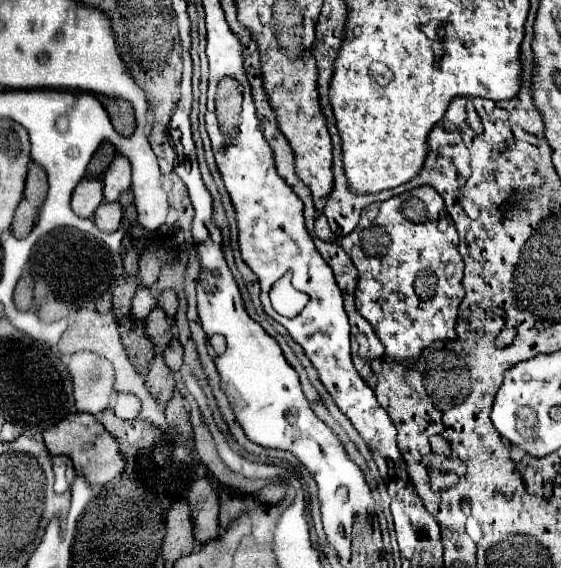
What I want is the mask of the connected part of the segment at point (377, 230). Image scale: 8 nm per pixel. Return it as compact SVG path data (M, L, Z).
M423 185L395 199L367 207L367 217L377 213L375 219L365 221L363 217L363 223L357 225L351 235L333 239L343 245L359 271L355 293L357 311L375 327L375 333L385 345L385 353L403 363L413 363L421 349L433 341L457 337L457 309L465 297L461 285L463 259L457 251L459 235L453 221L439 219L443 209L445 203L439 193Z

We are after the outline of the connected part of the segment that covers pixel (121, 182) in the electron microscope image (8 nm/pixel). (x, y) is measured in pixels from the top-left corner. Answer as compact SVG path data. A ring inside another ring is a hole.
M117 155L109 165L105 177L105 201L117 201L119 195L131 185L131 163L125 155Z

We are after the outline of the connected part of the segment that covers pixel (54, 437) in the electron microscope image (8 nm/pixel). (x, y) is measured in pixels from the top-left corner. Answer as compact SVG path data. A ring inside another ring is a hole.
M91 413L67 415L63 421L53 425L51 429L47 429L43 433L43 439L49 445L47 449L51 455L67 453L75 465L75 473L87 477L87 483L91 483L91 485L95 485L95 483L105 485L105 483L113 481L115 477L121 477L125 471L125 459L119 449L119 443L115 441L115 437L109 431L105 431L105 427Z

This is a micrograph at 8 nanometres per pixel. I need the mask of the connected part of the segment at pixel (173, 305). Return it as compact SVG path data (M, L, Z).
M165 289L161 295L159 295L159 305L165 309L167 317L173 317L175 311L177 311L177 293L173 289Z

